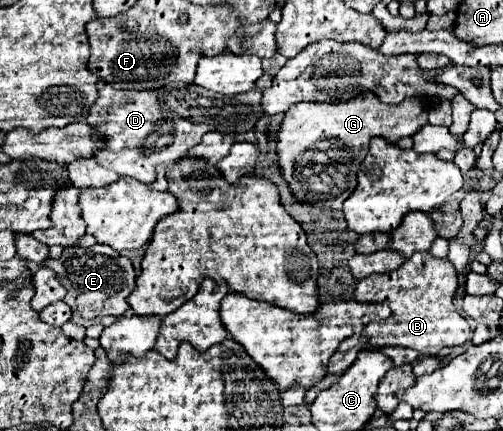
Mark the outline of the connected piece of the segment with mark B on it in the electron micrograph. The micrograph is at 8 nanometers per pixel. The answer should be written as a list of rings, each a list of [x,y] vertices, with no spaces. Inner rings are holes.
[[[429,252],[413,254],[405,266],[363,278],[353,298],[359,302],[385,302],[393,314],[385,320],[372,321],[365,326],[366,336],[351,336],[339,344],[339,352],[349,352],[359,344],[373,344],[376,347],[401,346],[435,356],[443,348],[463,346],[469,340],[469,322],[455,310],[453,294],[457,290],[457,270],[449,258],[435,258]],[[429,302],[429,306],[425,306]]]

